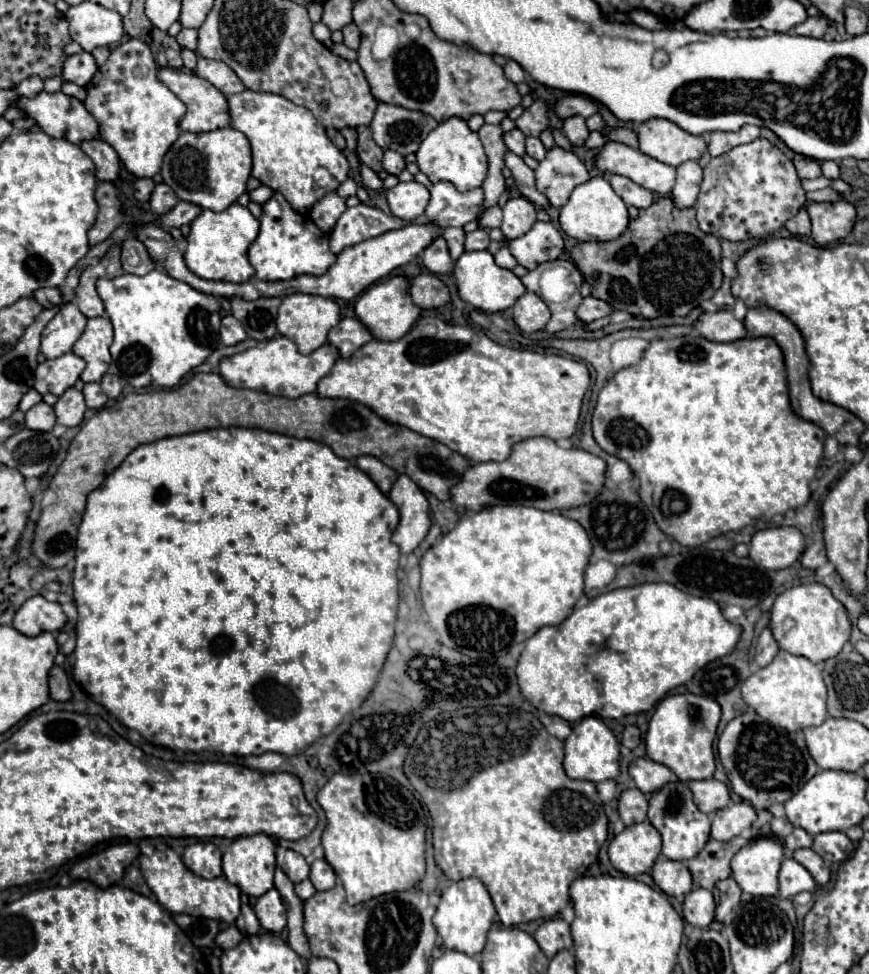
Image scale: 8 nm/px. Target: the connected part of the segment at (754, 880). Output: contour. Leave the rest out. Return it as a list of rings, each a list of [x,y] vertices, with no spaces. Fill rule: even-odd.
[[[762,836],[732,858],[732,878],[752,896],[776,896],[778,872],[784,860],[782,842]]]

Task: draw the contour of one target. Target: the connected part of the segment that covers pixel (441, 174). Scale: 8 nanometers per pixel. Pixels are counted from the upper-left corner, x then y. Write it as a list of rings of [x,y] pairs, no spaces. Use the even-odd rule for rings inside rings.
[[[448,118],[446,122],[438,124],[420,144],[416,152],[416,164],[420,172],[424,172],[430,178],[430,182],[452,182],[460,192],[468,192],[476,186],[482,186],[482,180],[486,178],[488,170],[484,146],[478,138],[478,132],[472,132],[466,120],[462,118]]]

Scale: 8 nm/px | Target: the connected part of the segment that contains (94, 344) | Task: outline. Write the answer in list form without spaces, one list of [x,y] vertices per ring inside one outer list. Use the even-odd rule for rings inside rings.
[[[106,316],[90,318],[84,334],[74,344],[74,354],[78,354],[86,362],[86,370],[82,372],[84,382],[100,382],[110,364],[108,346],[112,344],[112,324]]]

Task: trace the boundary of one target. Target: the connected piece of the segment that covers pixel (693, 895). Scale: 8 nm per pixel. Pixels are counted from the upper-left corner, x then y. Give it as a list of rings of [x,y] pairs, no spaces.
[[[696,888],[686,896],[682,914],[684,914],[684,920],[690,922],[692,926],[706,928],[714,922],[714,908],[716,904],[714,904],[712,892],[704,888]]]

